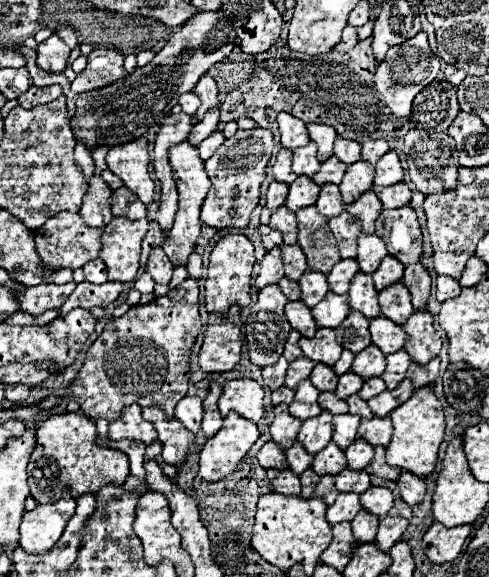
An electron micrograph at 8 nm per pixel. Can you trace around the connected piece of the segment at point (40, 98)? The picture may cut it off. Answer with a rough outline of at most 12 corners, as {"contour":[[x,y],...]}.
{"contour":[[32,85],[18,97],[24,109],[54,101],[62,93],[60,85],[42,89]]}

